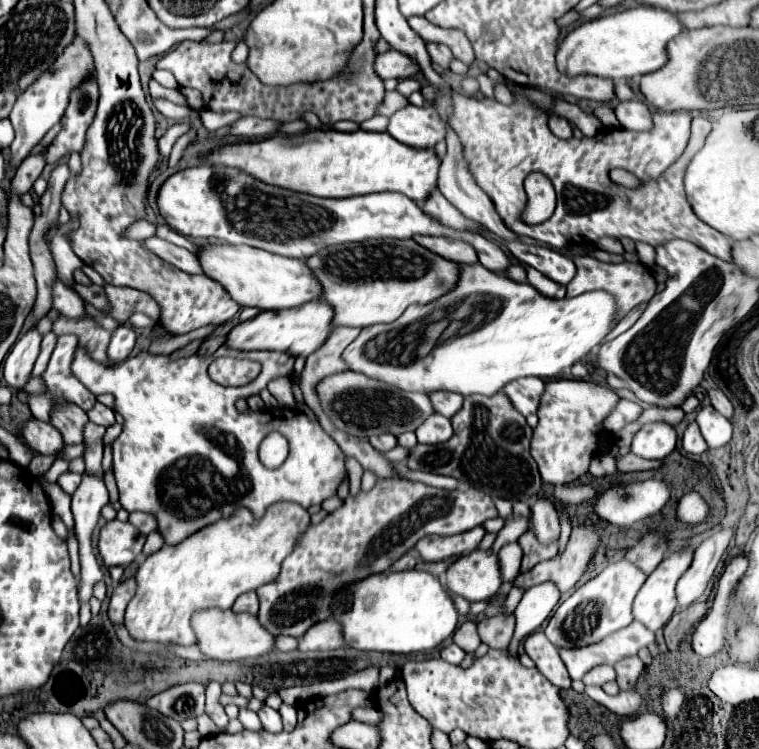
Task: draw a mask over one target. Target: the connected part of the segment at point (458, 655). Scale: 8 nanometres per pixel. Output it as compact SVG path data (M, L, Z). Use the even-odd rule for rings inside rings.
M451 642L451 644L447 644L447 646L441 650L441 658L443 658L445 662L449 662L449 664L461 664L463 658L465 658L465 652L459 650L459 646Z

